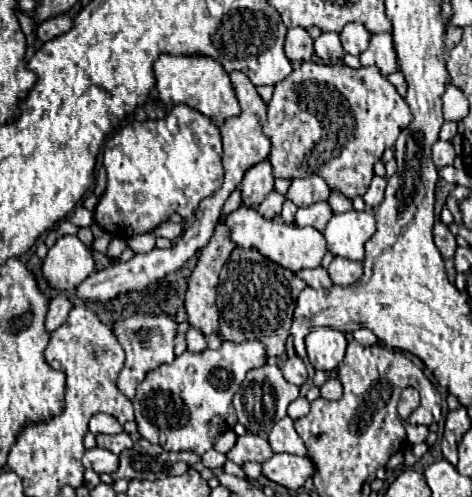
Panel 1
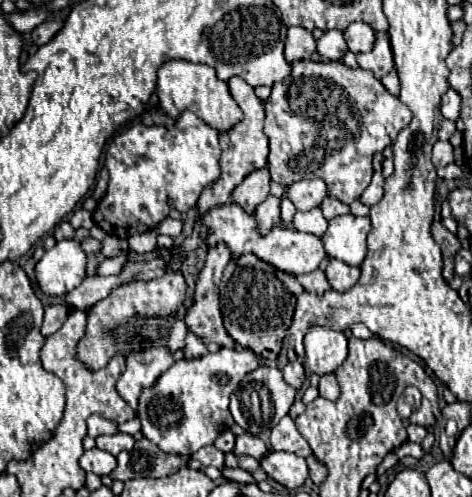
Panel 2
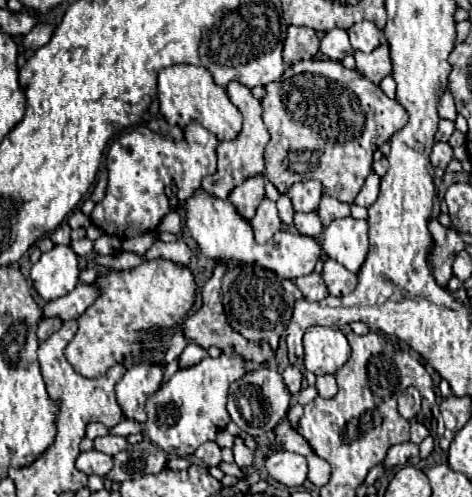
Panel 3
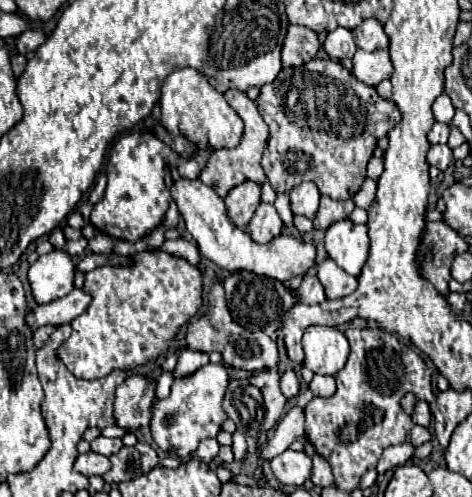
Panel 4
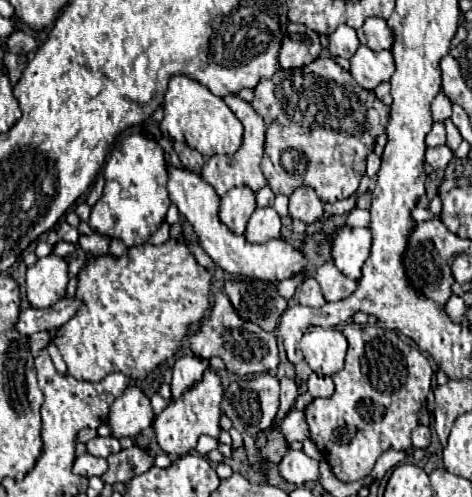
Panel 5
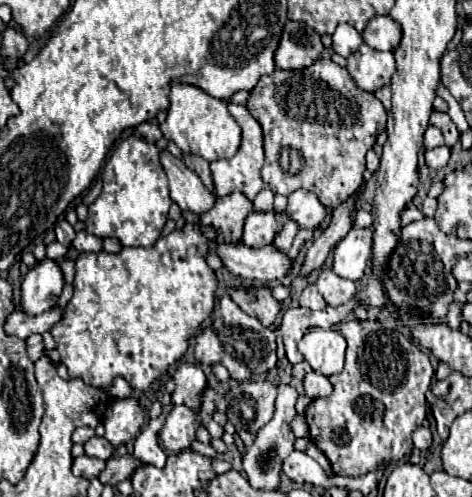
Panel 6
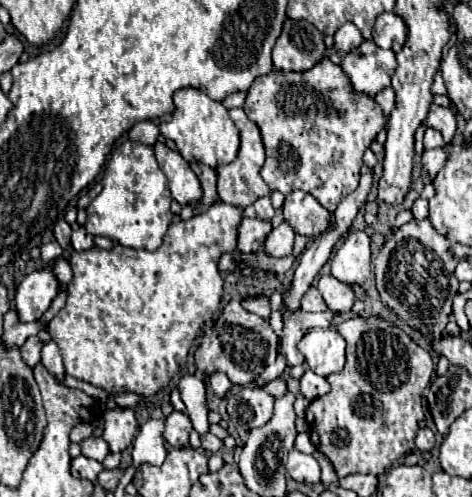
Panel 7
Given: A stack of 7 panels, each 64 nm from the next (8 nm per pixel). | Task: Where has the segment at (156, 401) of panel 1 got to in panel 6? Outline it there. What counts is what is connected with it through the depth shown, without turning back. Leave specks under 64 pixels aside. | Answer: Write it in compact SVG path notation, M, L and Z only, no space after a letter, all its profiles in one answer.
M210 388L202 396L202 412L200 414L192 412L184 404L172 406L172 412L166 418L166 424L160 432L160 440L166 446L166 450L168 452L188 450L194 436L196 436L200 422L204 422L204 426L210 430L212 438L220 438L224 434L224 428L212 420L214 410L216 410L214 408L214 392Z

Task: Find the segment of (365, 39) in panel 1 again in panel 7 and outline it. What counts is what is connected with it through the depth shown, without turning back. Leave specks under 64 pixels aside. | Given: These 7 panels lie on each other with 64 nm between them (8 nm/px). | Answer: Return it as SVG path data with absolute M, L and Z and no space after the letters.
M382 12L374 24L374 42L380 48L392 48L396 52L402 50L408 38L408 26L402 16L394 12Z

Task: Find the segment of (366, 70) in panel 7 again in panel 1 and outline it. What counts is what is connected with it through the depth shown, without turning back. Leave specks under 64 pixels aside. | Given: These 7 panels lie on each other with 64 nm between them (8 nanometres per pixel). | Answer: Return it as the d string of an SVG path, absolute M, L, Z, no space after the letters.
M388 32L386 34L372 34L368 50L362 52L358 58L360 58L362 66L376 66L384 76L398 70L396 50L392 44L392 36Z

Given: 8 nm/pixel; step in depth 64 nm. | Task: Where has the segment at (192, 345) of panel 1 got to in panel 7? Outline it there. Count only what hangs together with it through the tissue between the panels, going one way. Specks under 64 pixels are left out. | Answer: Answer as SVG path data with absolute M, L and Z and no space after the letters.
M184 374L180 378L180 396L188 408L188 416L198 434L208 432L208 408L206 408L206 386L194 374Z

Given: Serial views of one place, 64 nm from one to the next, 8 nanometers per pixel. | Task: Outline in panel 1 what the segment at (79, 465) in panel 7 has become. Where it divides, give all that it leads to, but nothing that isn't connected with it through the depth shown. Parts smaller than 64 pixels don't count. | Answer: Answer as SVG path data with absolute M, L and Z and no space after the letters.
M92 448L92 450L86 450L82 464L84 464L84 468L90 468L98 474L102 474L102 472L112 474L118 468L118 456L104 448Z

